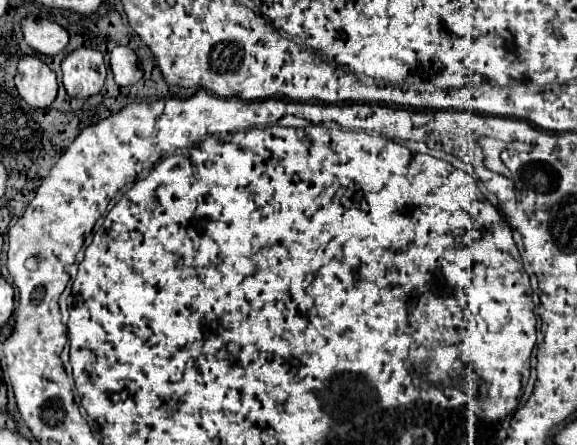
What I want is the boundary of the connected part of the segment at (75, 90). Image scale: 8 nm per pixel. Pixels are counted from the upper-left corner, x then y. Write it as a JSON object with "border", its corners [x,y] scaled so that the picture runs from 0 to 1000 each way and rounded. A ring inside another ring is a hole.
{"border":[[[132,108],[107,135],[107,184],[121,216],[159,216],[180,189],[184,144],[173,112]]]}

